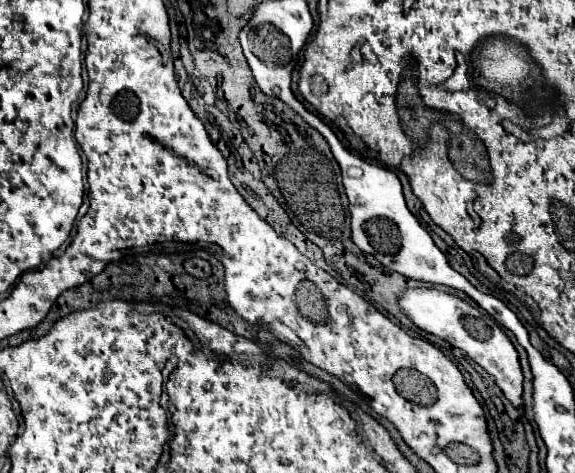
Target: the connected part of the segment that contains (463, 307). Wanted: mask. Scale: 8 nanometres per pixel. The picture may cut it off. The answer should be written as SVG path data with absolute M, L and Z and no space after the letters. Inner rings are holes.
M404 288L398 296L398 306L420 330L430 332L446 340L454 348L464 350L478 366L482 366L496 380L498 388L514 404L514 408L522 406L522 370L518 364L516 348L484 310L438 288Z

